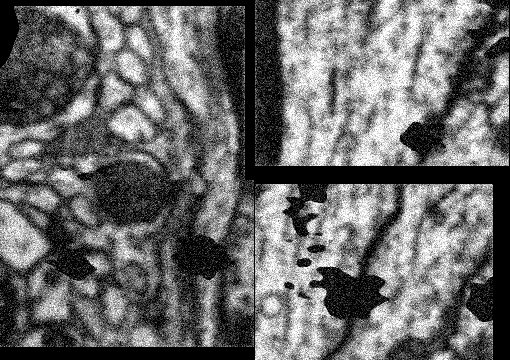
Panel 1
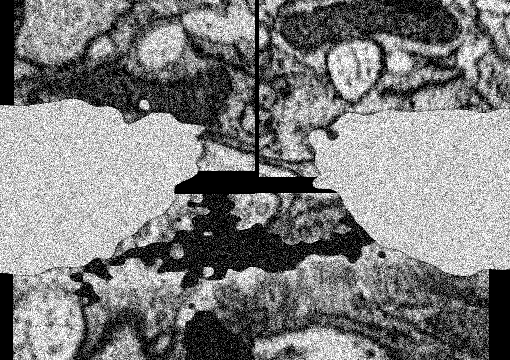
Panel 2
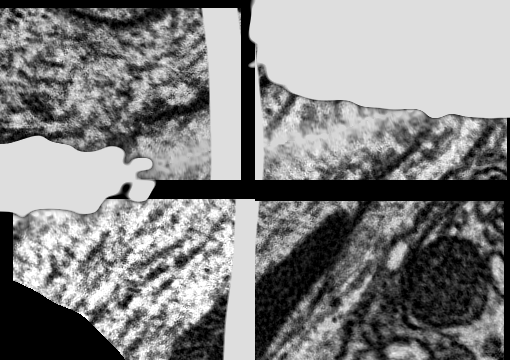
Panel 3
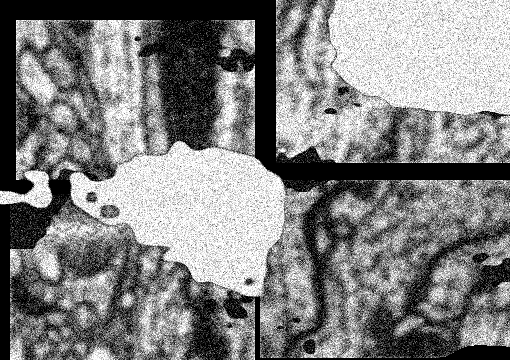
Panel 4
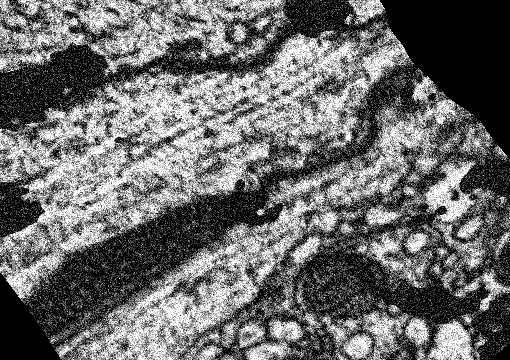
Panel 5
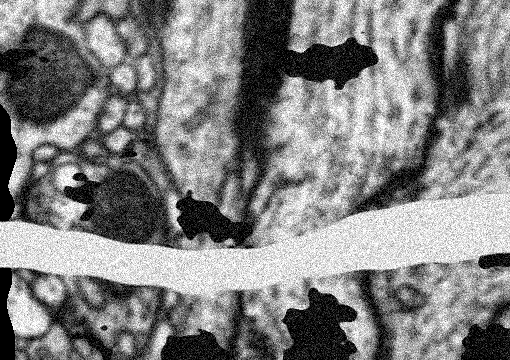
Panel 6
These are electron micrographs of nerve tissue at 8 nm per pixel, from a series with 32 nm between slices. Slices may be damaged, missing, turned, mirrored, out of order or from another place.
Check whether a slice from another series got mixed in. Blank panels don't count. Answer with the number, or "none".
2

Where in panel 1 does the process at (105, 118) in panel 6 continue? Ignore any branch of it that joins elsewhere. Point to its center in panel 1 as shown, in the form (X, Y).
(114, 91)

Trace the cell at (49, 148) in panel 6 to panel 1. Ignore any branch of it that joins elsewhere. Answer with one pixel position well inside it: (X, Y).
(25, 150)

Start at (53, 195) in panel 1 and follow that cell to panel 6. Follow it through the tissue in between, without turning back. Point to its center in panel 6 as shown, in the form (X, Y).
(51, 289)

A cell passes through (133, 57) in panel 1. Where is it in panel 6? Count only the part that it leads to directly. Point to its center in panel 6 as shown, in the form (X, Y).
(124, 78)

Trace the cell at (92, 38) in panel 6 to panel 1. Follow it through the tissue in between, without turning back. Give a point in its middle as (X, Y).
(110, 33)

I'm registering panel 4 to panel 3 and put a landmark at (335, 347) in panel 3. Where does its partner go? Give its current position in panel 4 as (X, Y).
(111, 147)

